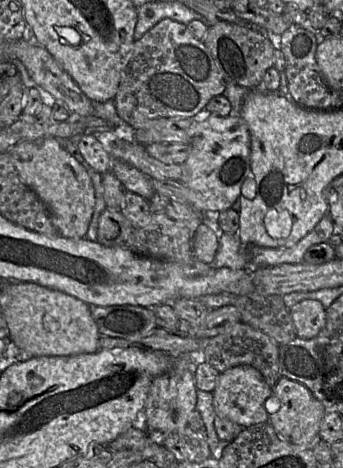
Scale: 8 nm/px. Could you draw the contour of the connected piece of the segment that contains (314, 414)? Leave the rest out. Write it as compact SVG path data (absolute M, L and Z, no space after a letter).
M281 376L272 388L272 394L266 400L265 408L268 423L288 442L299 447L311 447L318 439L320 423L326 411L322 403L301 383Z

